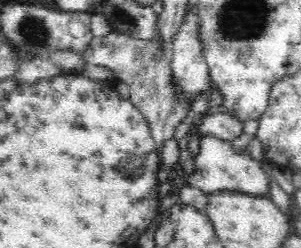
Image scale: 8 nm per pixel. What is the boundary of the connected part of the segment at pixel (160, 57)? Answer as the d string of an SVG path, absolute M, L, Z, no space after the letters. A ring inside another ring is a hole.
M111 32L103 37L93 36L88 50L82 56L86 65L108 68L116 79L126 84L129 101L150 123L152 137L156 141L156 150L162 152L164 141L172 138L176 128L188 118L188 112L192 110L192 102L188 101L180 91L167 48L161 40L159 38L140 40L122 33Z

